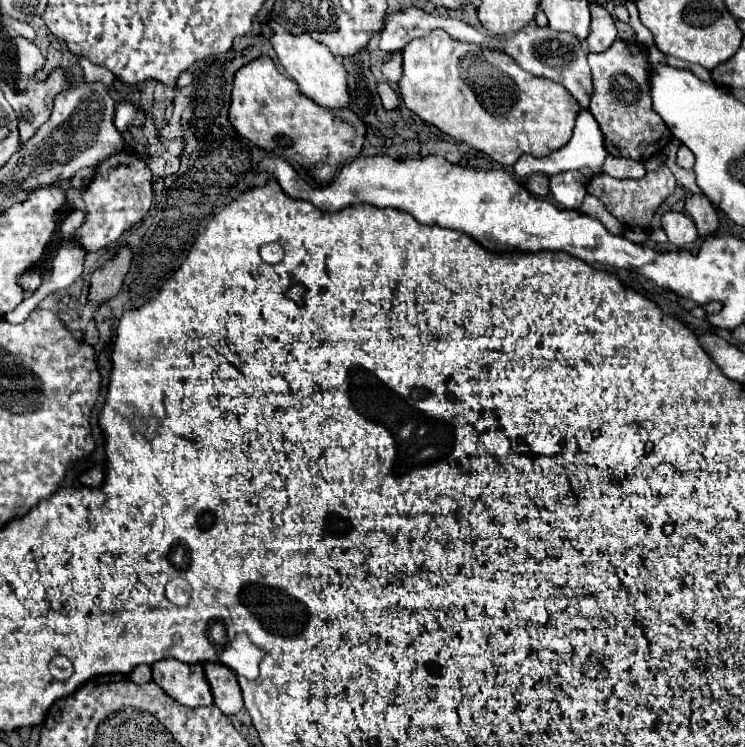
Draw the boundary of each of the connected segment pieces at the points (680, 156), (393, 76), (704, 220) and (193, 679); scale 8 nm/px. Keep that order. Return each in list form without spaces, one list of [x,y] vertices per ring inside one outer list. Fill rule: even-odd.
[[[679,146],[679,150],[677,150],[677,164],[681,168],[685,168],[685,170],[693,168],[693,154],[689,154],[687,146]]]
[[[393,52],[393,58],[391,58],[389,62],[383,64],[381,72],[383,72],[383,76],[387,78],[387,82],[397,84],[397,82],[401,80],[401,76],[403,76],[403,60],[401,60],[401,52]]]
[[[699,194],[689,196],[685,200],[685,212],[693,218],[693,222],[695,222],[701,236],[713,234],[717,230],[717,226],[719,226],[717,212],[715,212],[713,204],[705,196],[699,196]]]
[[[167,658],[153,664],[153,680],[183,706],[197,708],[213,704],[213,694],[201,664],[183,664]]]

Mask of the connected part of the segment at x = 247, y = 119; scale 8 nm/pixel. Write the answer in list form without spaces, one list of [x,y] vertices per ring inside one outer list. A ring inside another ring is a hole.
[[[261,56],[257,60],[253,60],[251,64],[243,66],[235,74],[229,120],[243,138],[251,140],[253,144],[261,146],[267,152],[273,152],[275,156],[289,158],[289,160],[295,160],[297,164],[301,164],[317,184],[329,184],[335,178],[341,164],[351,162],[353,158],[359,156],[359,152],[363,148],[365,132],[367,132],[367,126],[349,108],[343,108],[343,110],[323,108],[323,106],[315,104],[311,98],[307,98],[305,94],[301,94],[297,84],[291,78],[283,76],[275,68],[275,64],[269,56]]]

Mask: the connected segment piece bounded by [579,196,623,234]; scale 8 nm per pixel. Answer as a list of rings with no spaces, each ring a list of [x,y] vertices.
[[[585,196],[583,204],[579,206],[579,212],[587,214],[587,216],[591,216],[595,220],[599,220],[611,234],[621,234],[623,232],[623,226],[603,208],[603,204],[597,202],[597,200],[593,200],[593,198],[589,198],[589,196]]]

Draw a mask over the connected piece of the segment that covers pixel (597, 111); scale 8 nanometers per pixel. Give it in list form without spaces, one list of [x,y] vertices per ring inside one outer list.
[[[615,40],[609,50],[599,54],[589,54],[589,66],[593,72],[593,96],[589,112],[599,122],[605,136],[605,148],[611,156],[647,160],[661,152],[661,148],[671,140],[671,132],[661,122],[661,116],[651,108],[649,76],[651,62],[647,48],[639,42]]]

